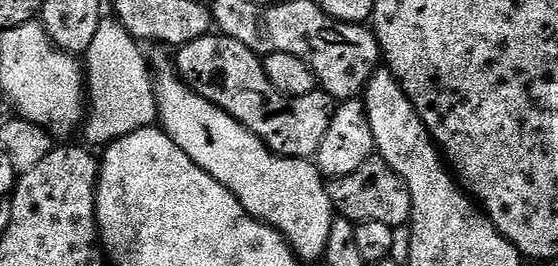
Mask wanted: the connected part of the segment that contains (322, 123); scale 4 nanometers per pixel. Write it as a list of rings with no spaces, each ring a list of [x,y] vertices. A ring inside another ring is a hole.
[[[212,33],[178,48],[173,66],[179,78],[188,83],[205,101],[217,105],[245,129],[249,129],[273,153],[287,159],[311,159],[325,140],[333,112],[333,100],[326,91],[316,89],[305,97],[289,97],[273,89],[265,77],[263,60],[254,51],[233,41],[228,35]]]

